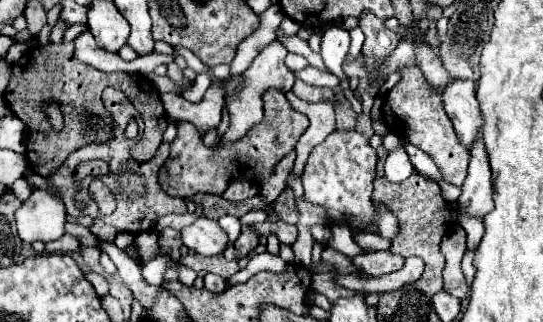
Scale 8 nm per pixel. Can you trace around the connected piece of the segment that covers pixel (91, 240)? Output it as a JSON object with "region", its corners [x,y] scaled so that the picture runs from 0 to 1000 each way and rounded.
{"region":[[[125,689],[125,696],[122,696],[122,720],[136,727],[136,733],[147,745],[151,764],[173,770],[173,764],[180,758],[180,739],[177,739],[158,702],[151,702],[151,696],[144,696],[144,689]]]}

